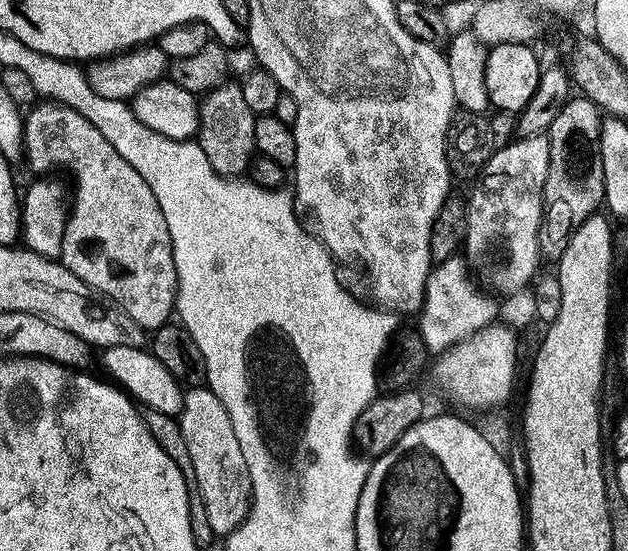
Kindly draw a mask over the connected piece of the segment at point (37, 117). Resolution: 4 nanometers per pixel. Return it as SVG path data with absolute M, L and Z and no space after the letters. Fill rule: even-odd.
M42 104L46 106L35 105L30 112L24 118L24 148L25 148L25 161L34 174L46 174L53 165L60 168L64 168L72 172L74 176L74 184L76 186L74 190L74 200L72 196L72 209L69 211L69 218L67 220L67 230L64 232L62 254L60 261L62 265L77 276L79 282L88 284L96 292L100 292L109 298L113 305L119 306L124 312L128 312L128 316L132 316L132 320L136 320L136 324L140 324L143 330L147 332L153 332L159 330L161 326L167 325L171 320L172 315L176 310L176 303L178 300L178 277L176 276L176 264L174 263L174 253L172 252L172 244L168 240L168 226L165 224L164 215L159 210L156 196L153 195L151 188L144 182L144 176L140 176L136 168L132 168L130 164L122 156L120 152L116 151L116 148L112 147L112 144L108 140L104 139L104 136L97 131L96 126L88 121L87 118L82 118L75 110L68 109L67 106L61 104ZM158 250L162 250L162 266L158 266Z

